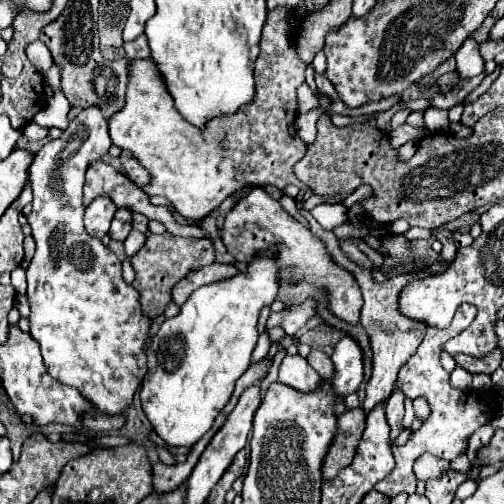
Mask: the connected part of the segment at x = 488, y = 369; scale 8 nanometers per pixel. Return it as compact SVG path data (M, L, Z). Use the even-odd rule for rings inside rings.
M501 351L489 353L487 359L485 357L483 359L475 359L475 357L467 357L467 355L455 355L453 359L455 359L455 363L459 367L463 367L465 371L469 371L473 375L475 373L487 373L487 375L491 375L499 367L499 363L501 363Z

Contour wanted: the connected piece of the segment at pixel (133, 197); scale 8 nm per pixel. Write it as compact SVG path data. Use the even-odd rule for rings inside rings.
M97 160L92 162L89 167L87 167L87 181L85 181L85 191L83 191L83 205L87 207L93 199L97 199L97 197L111 197L111 201L117 205L117 207L127 207L129 211L133 211L133 213L143 213L143 215L147 215L149 219L157 219L157 221L161 221L165 227L167 227L167 231L169 233L173 233L173 235L177 235L177 237L207 237L205 235L205 231L203 229L199 229L199 227L183 227L183 225L179 225L175 219L173 219L173 215L165 209L165 207L155 207L155 205L151 205L149 203L149 197L135 185L135 183L131 183L121 171L117 171L117 169L113 169L111 165L107 165L107 163L103 163L101 160Z

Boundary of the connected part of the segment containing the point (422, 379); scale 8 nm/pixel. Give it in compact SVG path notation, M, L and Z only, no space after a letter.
M463 303L455 311L453 321L451 321L449 327L445 327L445 329L427 327L421 345L411 355L411 359L401 367L399 377L397 377L397 387L409 399L425 397L427 403L431 405L431 415L425 419L421 429L415 431L411 435L411 439L403 447L395 447L395 445L391 447L393 455L395 455L395 467L393 467L391 475L387 475L387 479L381 479L379 483L375 483L375 487L373 487L375 491L379 491L379 493L383 493L387 497L395 497L397 493L415 493L417 477L413 475L413 463L423 453L431 453L431 455L443 457L447 461L453 461L457 455L463 453L463 449L467 447L467 439L473 435L473 431L477 431L481 425L485 425L489 421L483 415L483 399L475 395L475 403L467 403L469 395L461 393L461 391L457 391L457 389L453 389L449 385L449 375L441 367L441 361L439 361L439 355L443 351L443 343L447 343L451 337L455 337L465 330L475 319L476 315L477 309L474 305Z

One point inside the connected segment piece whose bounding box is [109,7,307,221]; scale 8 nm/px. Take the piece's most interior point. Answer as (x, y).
(196, 171)

